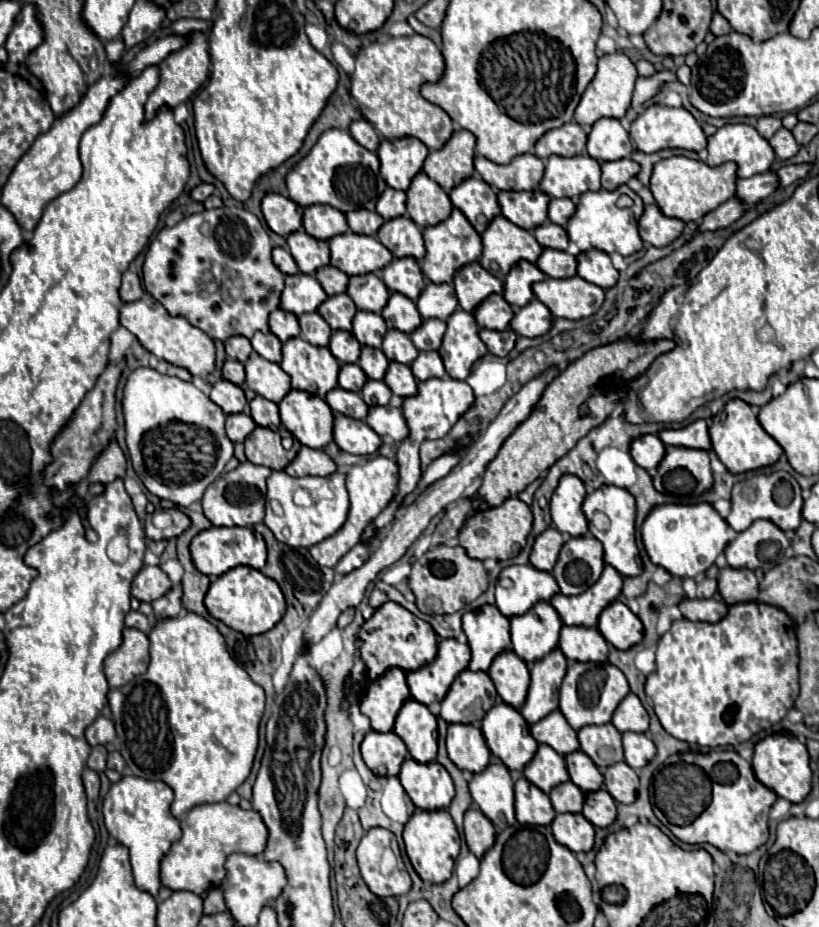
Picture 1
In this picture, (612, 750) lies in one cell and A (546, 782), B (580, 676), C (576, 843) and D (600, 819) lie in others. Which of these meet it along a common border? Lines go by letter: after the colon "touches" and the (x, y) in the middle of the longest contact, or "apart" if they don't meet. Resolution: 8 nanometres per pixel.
A: apart
B: touches (593, 724)
C: apart
D: apart

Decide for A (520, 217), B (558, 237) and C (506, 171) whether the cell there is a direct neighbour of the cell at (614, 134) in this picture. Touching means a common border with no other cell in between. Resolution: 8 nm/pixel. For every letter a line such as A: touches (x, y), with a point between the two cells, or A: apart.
A: apart
B: apart
C: apart

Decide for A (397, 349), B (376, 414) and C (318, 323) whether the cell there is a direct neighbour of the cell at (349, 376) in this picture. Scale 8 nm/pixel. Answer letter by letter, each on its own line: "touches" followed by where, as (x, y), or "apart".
A: apart
B: apart
C: apart

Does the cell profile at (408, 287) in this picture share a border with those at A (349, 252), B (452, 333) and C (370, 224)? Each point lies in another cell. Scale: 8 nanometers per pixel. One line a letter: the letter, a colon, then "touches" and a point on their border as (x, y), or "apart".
A: touches (386, 266)
B: apart
C: apart

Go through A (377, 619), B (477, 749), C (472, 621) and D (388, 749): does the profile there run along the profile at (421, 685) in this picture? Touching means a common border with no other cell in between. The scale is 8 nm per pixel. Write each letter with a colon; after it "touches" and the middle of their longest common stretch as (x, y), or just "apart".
A: touches (427, 663)
B: apart
C: touches (470, 652)
D: apart

